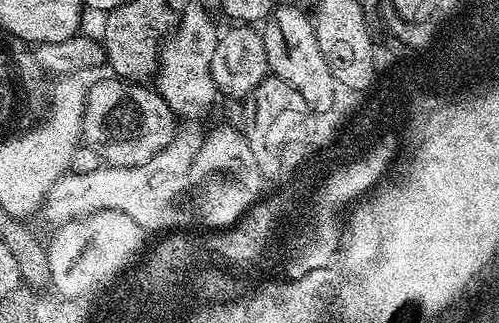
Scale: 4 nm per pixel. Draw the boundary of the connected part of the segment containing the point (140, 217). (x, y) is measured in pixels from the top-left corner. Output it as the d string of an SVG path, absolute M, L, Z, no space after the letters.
M179 128L172 143L168 143L168 147L160 151L160 155L148 159L148 163L140 163L135 169L103 167L88 171L88 175L76 175L68 171L50 188L49 200L58 205L66 205L67 218L84 217L101 209L115 209L136 219L136 223L144 231L173 230L174 220L178 217L178 209L173 201L185 191L186 180L191 180L192 159L202 146L202 138L201 132Z

